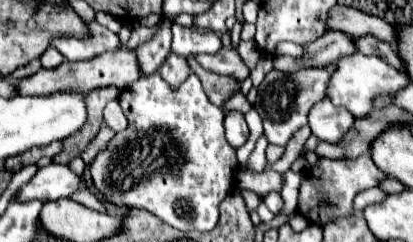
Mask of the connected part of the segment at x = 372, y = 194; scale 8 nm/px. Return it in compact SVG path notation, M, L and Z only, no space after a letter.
M367 189L367 191L361 191L361 193L355 197L355 211L357 211L357 215L361 215L365 207L375 205L375 203L381 203L385 197L387 197L387 195L385 195L381 189Z

